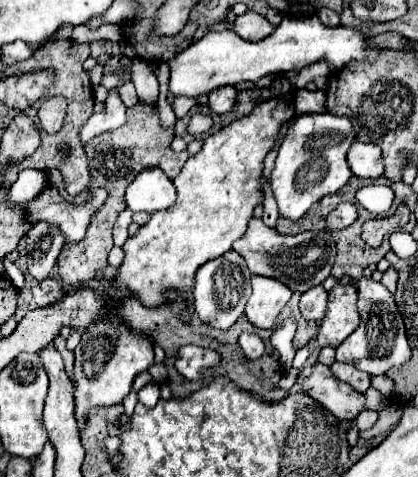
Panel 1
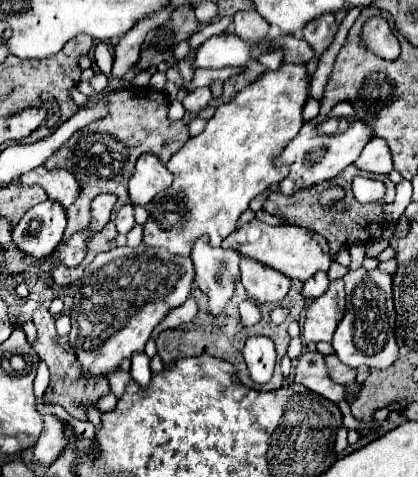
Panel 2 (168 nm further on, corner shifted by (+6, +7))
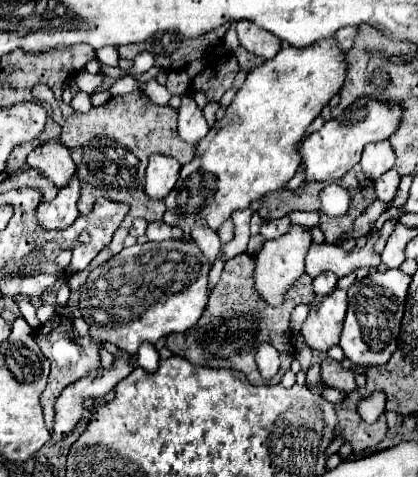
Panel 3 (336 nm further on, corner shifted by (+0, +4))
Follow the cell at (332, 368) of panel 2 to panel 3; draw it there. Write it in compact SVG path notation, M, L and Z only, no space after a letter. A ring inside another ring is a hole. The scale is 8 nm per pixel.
M326 358L320 366L322 366L322 380L326 380L326 384L330 388L338 388L338 390L344 390L344 392L356 390L352 368L344 368L334 358Z

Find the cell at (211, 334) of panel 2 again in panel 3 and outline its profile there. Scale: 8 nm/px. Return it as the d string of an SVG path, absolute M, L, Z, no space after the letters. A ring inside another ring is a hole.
M238 254L236 258L228 260L222 272L222 280L218 286L210 292L210 306L204 308L200 320L186 332L174 332L166 336L166 348L190 360L192 364L198 366L210 366L210 368L234 368L242 370L250 384L254 386L274 386L280 382L282 374L290 368L294 360L294 346L290 340L290 312L298 304L310 304L316 296L312 292L312 278L302 274L294 288L290 288L290 296L286 298L286 304L280 308L270 308L256 292L254 292L254 282L252 282L252 268L254 268L254 258L248 254ZM262 342L272 342L274 348L282 354L282 368L272 380L264 380L258 372L258 366L254 362L256 346Z

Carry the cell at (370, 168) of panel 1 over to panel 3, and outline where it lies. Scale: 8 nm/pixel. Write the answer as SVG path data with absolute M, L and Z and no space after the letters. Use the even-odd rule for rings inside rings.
M376 142L376 144L366 144L360 166L370 180L376 180L384 172L388 172L394 166L394 162L396 162L396 156L392 146L388 142Z

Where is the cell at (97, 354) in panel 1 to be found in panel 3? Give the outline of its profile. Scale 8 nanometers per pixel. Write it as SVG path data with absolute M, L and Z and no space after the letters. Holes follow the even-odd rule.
M164 240L124 248L118 256L94 268L80 288L78 310L90 324L88 336L96 344L112 342L124 352L136 352L142 342L156 344L158 338L170 332L184 332L186 328L192 328L202 316L208 300L208 270L210 264L206 264L206 258L202 256L202 252L198 252L198 246L194 242L176 244L172 240Z

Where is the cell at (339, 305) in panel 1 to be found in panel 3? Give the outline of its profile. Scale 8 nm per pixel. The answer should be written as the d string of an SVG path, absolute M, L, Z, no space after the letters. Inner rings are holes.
M336 288L330 296L322 298L310 308L310 314L302 326L302 336L314 350L328 350L340 340L344 316L346 316L346 290Z

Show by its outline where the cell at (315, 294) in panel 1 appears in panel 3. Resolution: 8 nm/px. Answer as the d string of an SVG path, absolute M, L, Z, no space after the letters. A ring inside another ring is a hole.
M322 272L318 278L314 278L314 294L316 296L328 296L336 288L338 278L332 272Z

